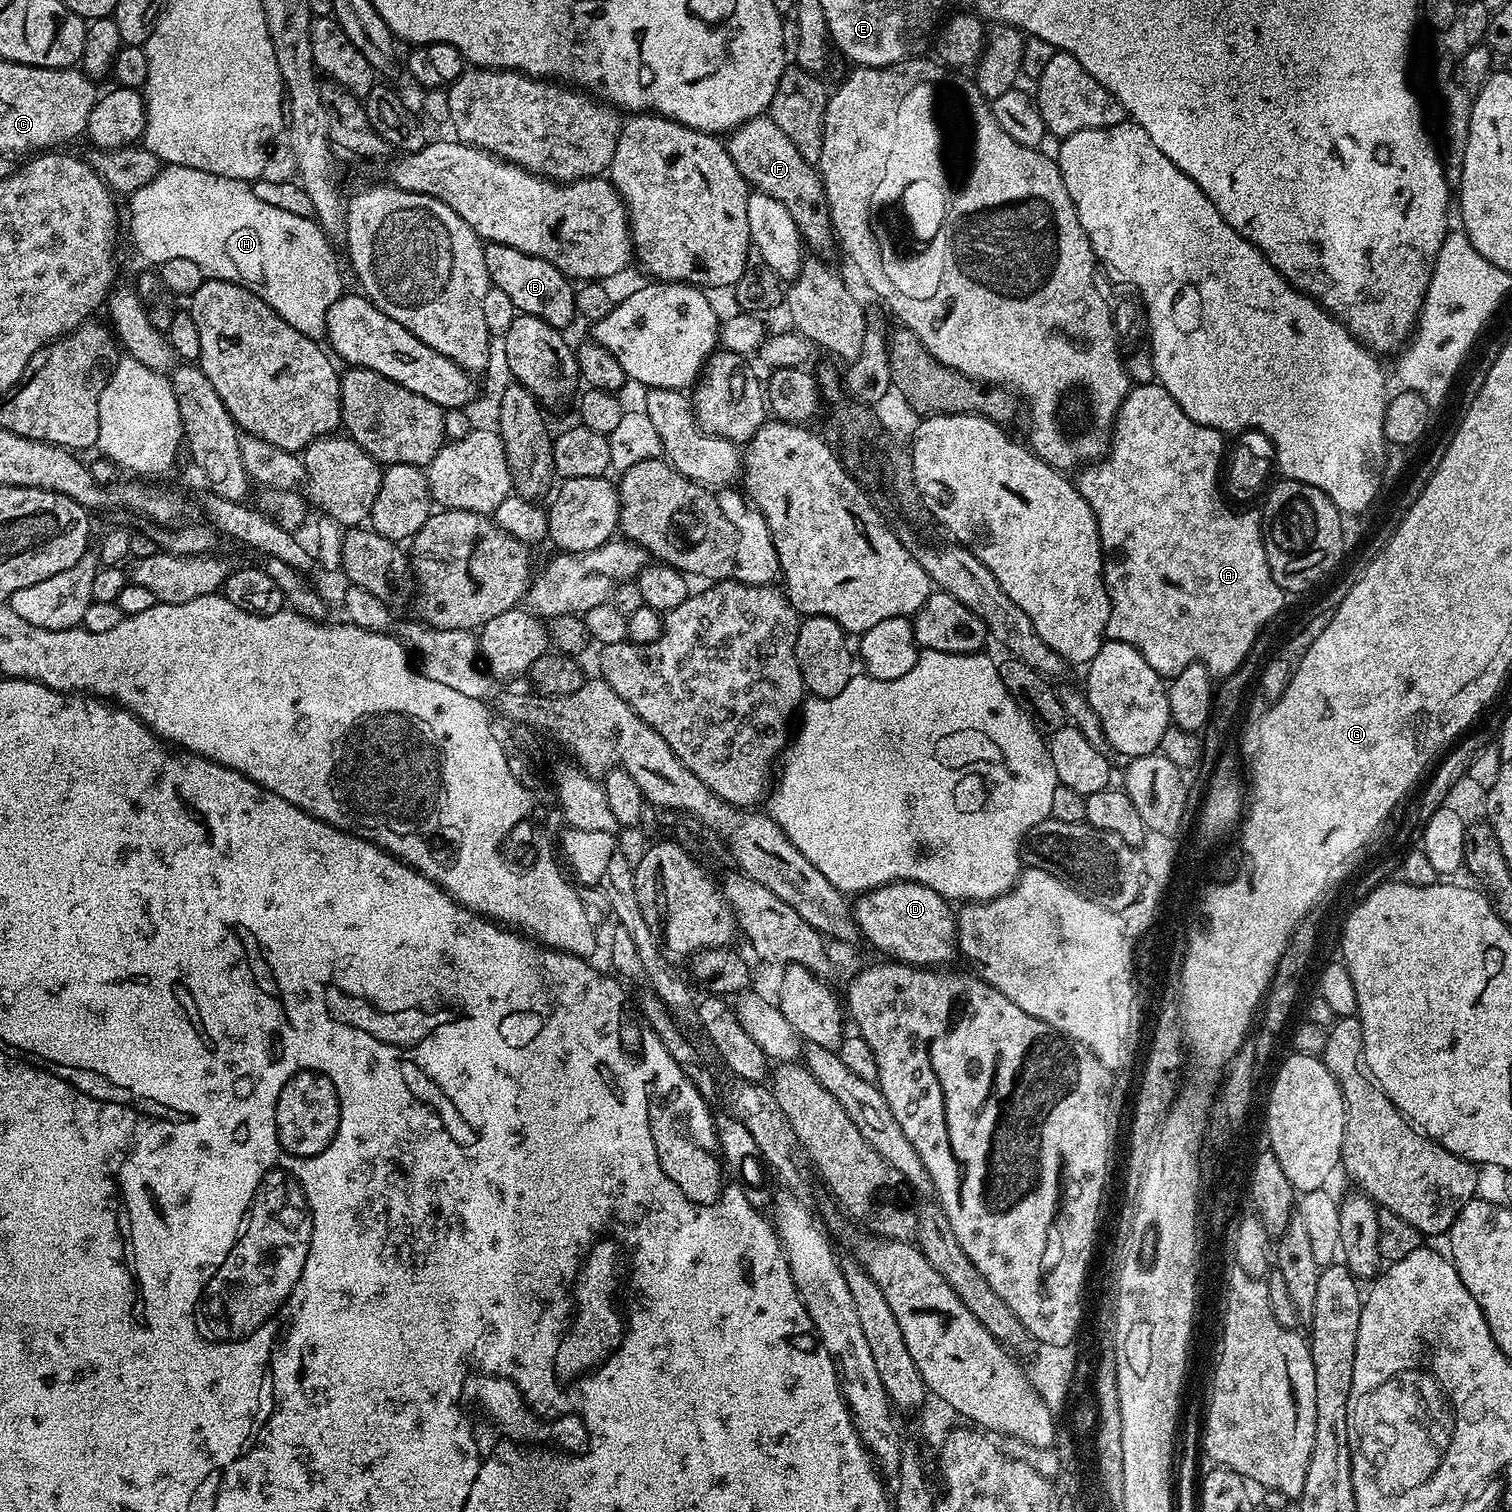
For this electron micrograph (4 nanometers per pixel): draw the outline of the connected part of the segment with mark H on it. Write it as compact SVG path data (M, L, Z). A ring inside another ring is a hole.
M174 164L161 167L160 173L150 182L146 182L137 192L131 193L129 200L132 200L128 204L128 228L132 231L132 244L142 259L152 263L149 265L159 266L170 262L170 258L186 258L188 261L194 262L194 266L198 266L198 270L202 270L205 278L234 282L238 286L250 290L258 298L262 298L262 302L266 302L266 306L270 306L270 310L274 310L282 319L290 322L290 326L294 326L294 330L298 330L298 334L306 334L314 341L319 341L325 335L324 319L328 308L334 306L334 302L345 291L345 288L344 280L340 277L340 264L336 261L331 246L328 245L331 244L329 237L325 236L315 219L298 218L298 214L289 214L287 210L278 210L267 202L261 202L254 194L252 184L247 180L220 177L218 174L207 173L204 170L191 169L190 166Z

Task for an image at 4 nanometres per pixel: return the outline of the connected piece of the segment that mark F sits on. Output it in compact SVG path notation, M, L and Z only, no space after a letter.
M770 116L756 117L740 125L727 137L726 147L744 180L757 191L770 194L790 211L801 239L812 249L826 250L834 244L832 217L824 183L817 167L799 154L794 142Z

